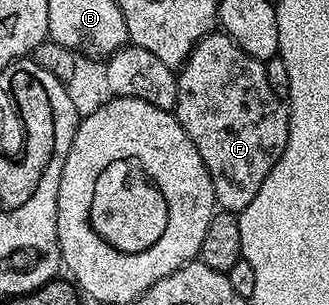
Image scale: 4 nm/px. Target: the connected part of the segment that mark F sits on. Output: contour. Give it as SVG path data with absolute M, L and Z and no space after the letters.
M215 31L202 37L177 74L178 90L172 112L184 127L188 139L196 143L200 159L204 159L204 167L208 167L217 208L237 215L244 207L248 207L248 203L252 203L252 199L256 199L260 183L268 179L268 171L272 171L286 150L290 130L287 102L272 91L265 64L245 53L224 31Z

